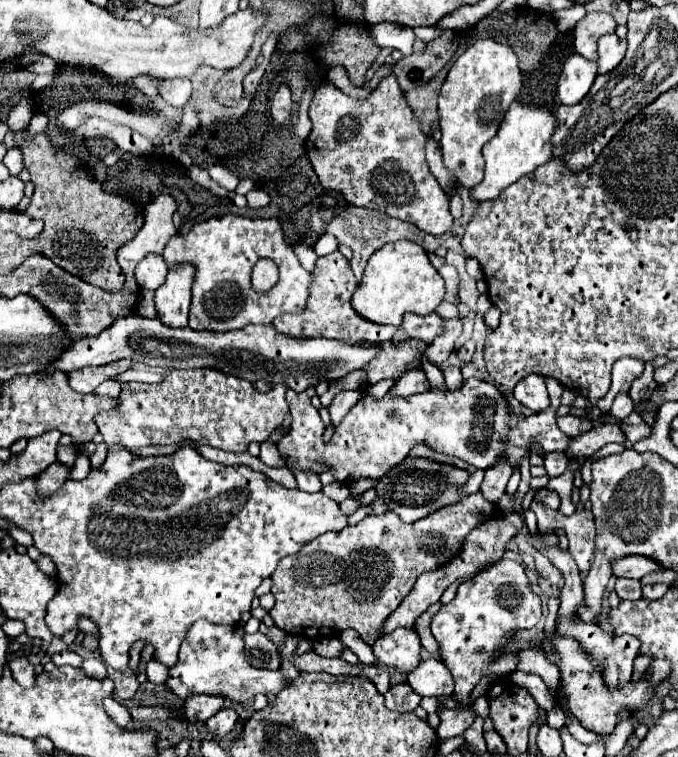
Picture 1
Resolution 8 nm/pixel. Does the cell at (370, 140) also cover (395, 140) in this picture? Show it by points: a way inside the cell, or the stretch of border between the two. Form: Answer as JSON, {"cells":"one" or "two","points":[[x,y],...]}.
{"cells":"one","points":[[382,141]]}

